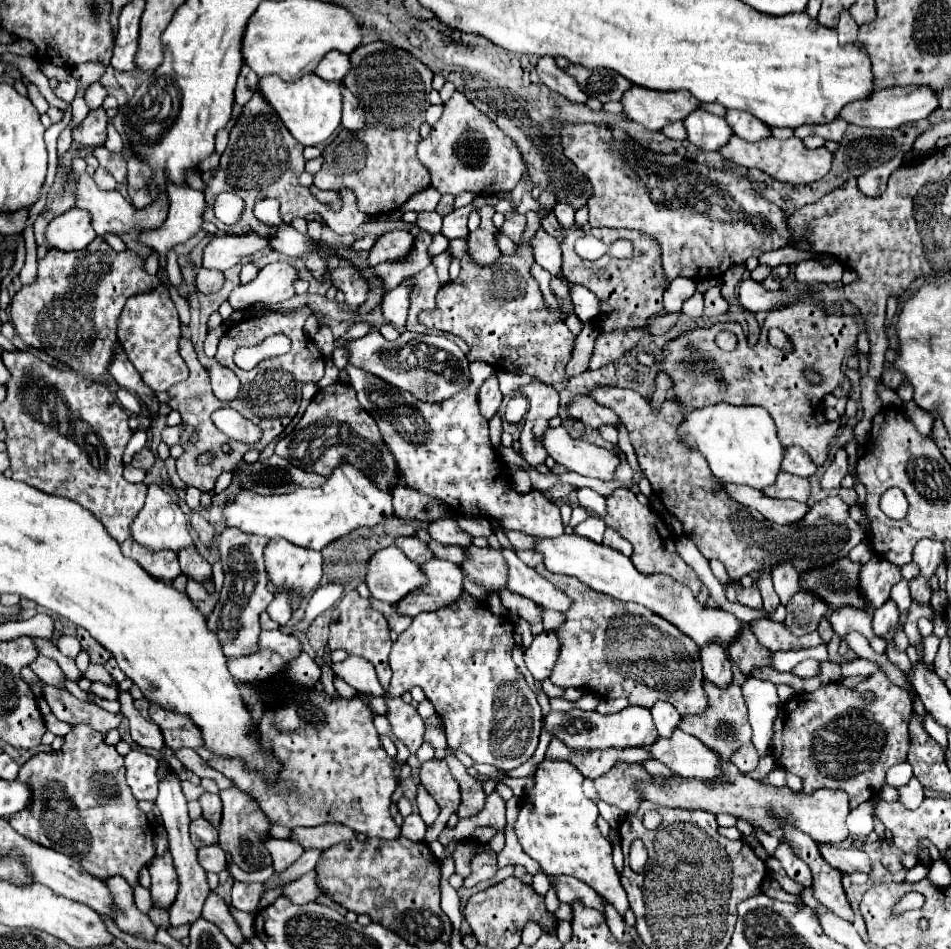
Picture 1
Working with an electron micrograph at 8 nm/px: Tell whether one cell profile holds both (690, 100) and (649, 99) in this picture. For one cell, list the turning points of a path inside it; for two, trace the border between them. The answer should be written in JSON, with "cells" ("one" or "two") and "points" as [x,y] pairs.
{"cells":"one","points":[[669,97]]}

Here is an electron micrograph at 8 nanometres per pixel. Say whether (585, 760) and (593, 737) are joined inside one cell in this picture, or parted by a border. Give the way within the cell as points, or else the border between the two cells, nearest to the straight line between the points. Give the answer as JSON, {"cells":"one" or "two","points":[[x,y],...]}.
{"cells":"two","points":[[553,738],[559,739],[562,741],[563,746],[576,751],[604,750],[609,748],[625,749],[644,746]]}

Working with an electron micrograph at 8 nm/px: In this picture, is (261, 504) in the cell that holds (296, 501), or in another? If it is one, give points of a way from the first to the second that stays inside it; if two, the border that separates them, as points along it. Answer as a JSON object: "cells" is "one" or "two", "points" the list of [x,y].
{"cells":"one","points":[[279,508]]}

